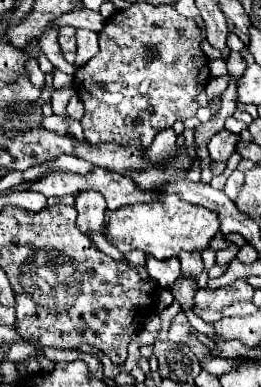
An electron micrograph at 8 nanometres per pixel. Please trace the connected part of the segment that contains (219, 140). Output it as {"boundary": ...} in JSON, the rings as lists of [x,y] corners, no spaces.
{"boundary":[[[221,129],[219,133],[215,133],[209,139],[209,143],[207,143],[207,149],[209,149],[211,159],[213,161],[227,161],[229,155],[235,151],[237,141],[239,141],[239,135],[237,133],[231,133],[227,129]]]}

